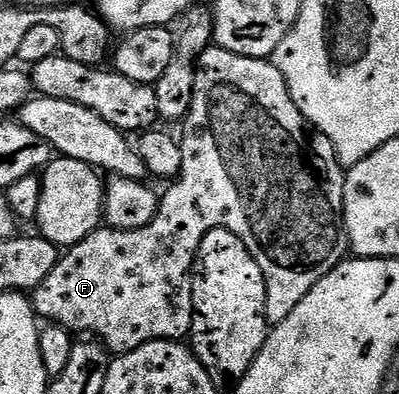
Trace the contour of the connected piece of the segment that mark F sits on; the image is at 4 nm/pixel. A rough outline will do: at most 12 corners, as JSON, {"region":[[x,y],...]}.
{"region":[[212,45],[183,171],[30,295],[112,355],[190,335],[232,230],[285,320],[349,254],[345,168],[274,61]]}

